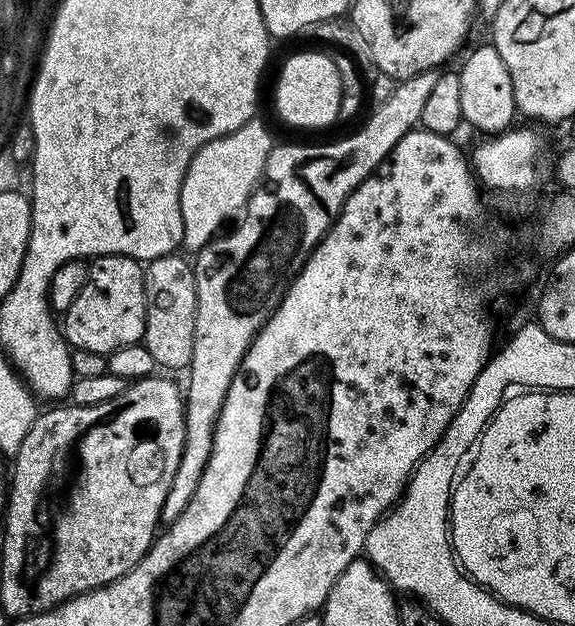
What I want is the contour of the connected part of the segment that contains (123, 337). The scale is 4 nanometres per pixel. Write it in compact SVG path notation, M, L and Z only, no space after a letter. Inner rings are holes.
M110 253L89 262L90 281L64 314L64 336L74 349L109 355L113 349L137 345L146 336L146 279L144 265L132 257Z

